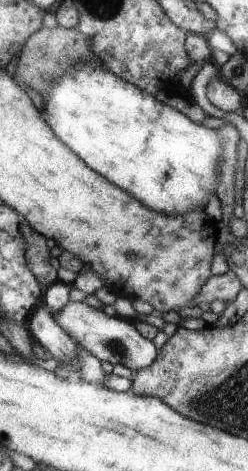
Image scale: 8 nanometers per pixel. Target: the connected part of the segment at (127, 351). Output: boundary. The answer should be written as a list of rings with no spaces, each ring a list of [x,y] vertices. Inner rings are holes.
[[[86,300],[83,302],[69,301],[61,312],[52,314],[60,327],[64,328],[71,337],[100,361],[108,361],[112,365],[126,366],[131,372],[148,368],[155,363],[159,355],[152,341],[146,338],[135,328],[131,319],[119,315],[108,316],[104,310],[90,306]]]

